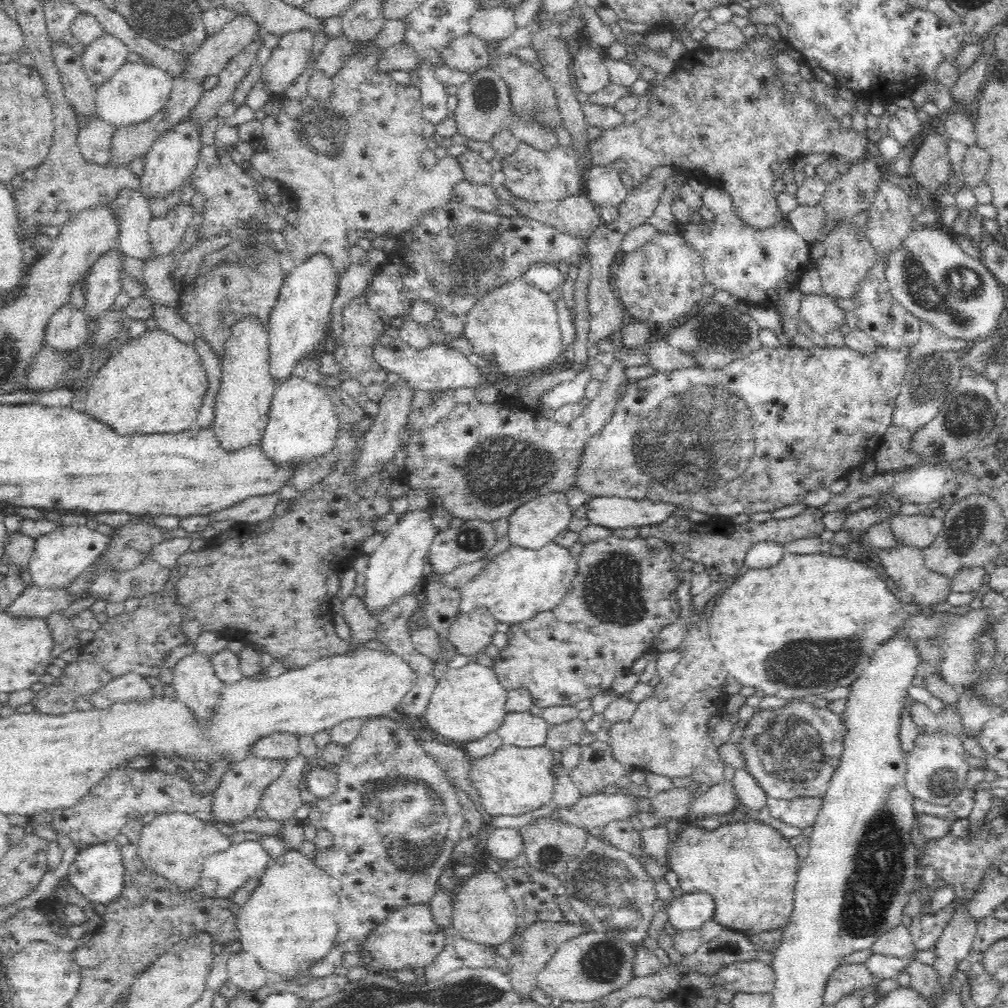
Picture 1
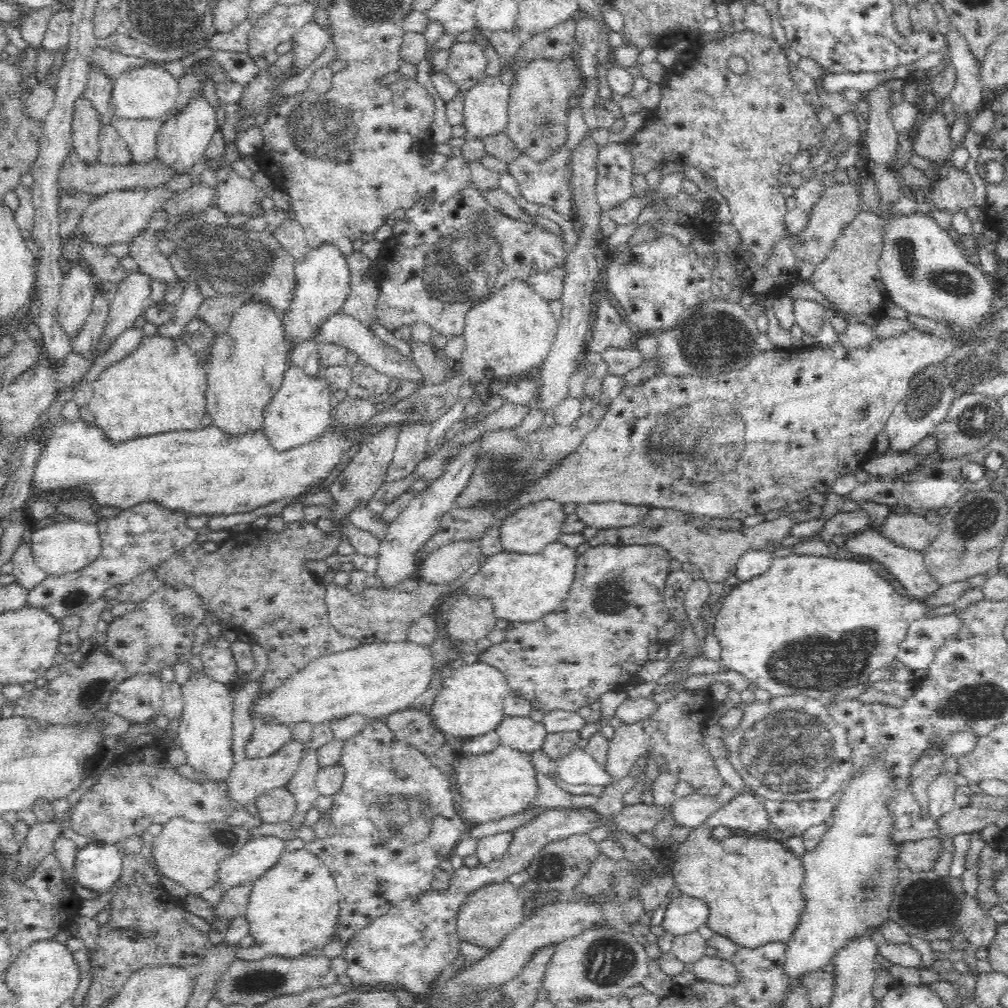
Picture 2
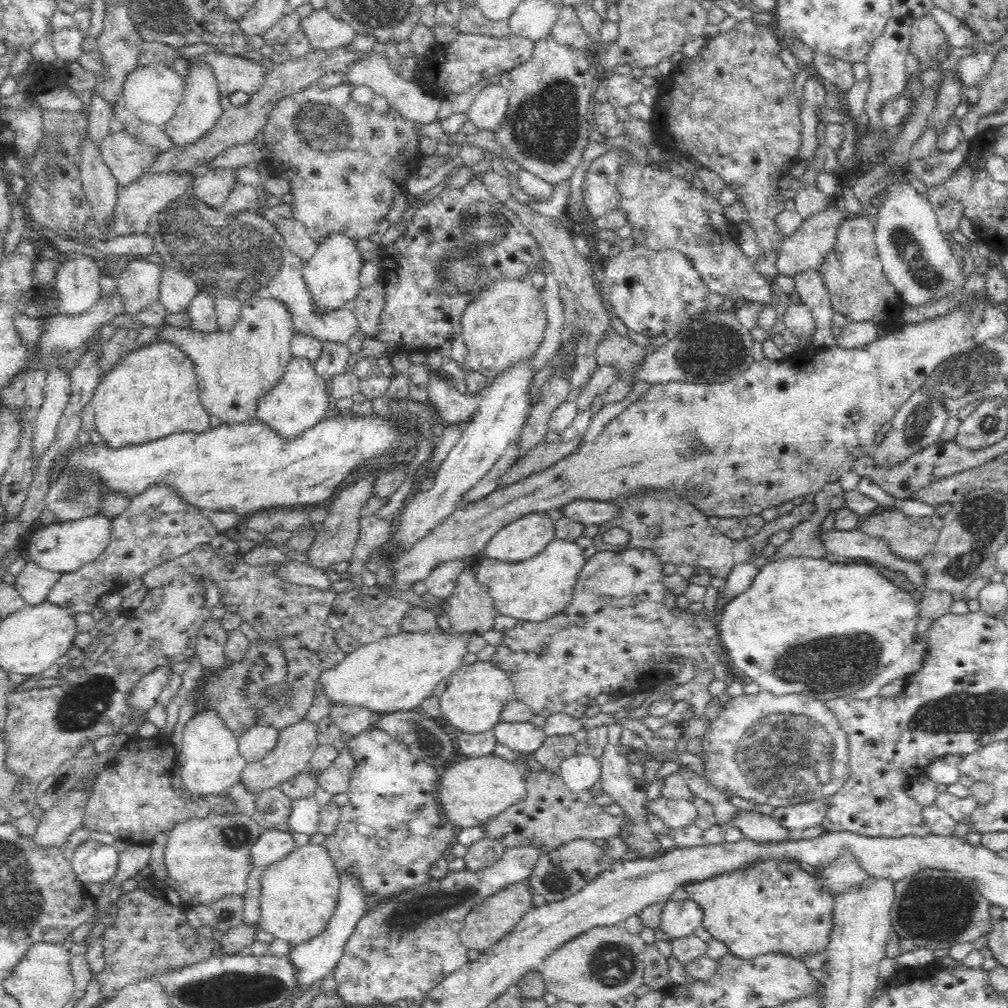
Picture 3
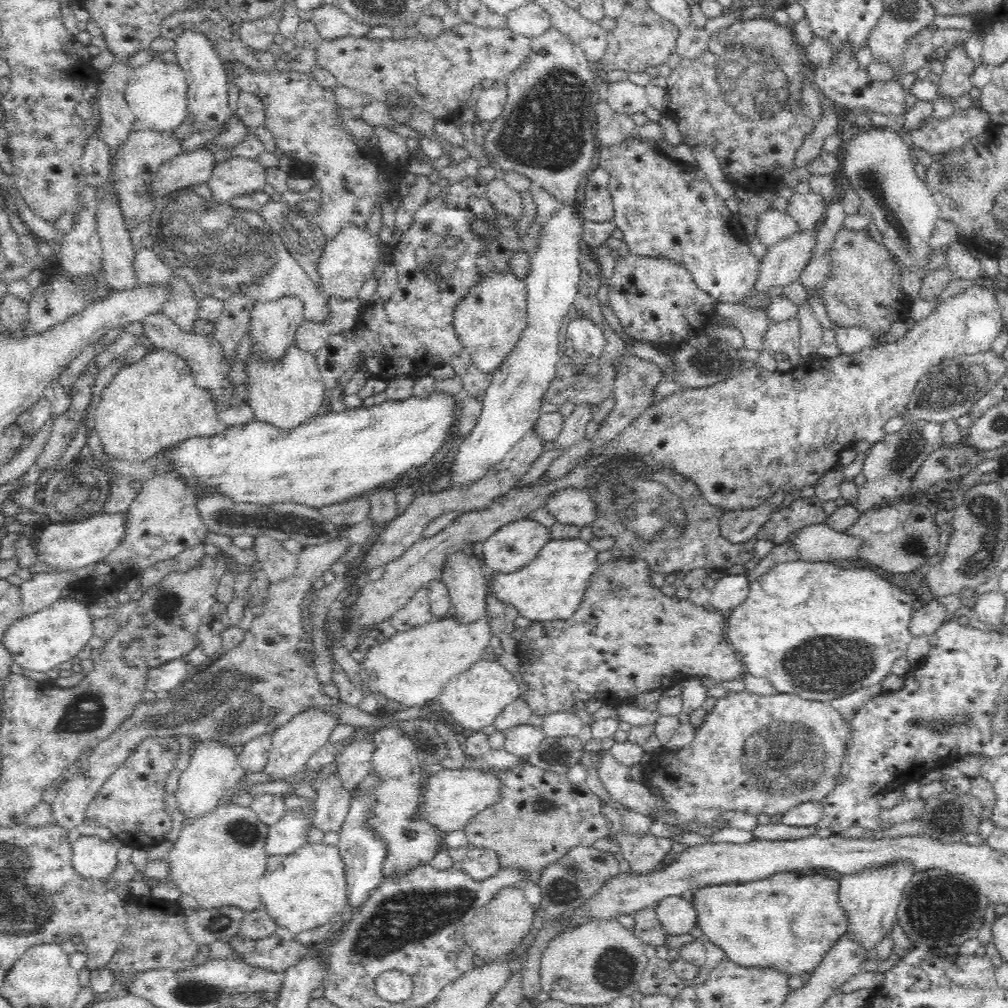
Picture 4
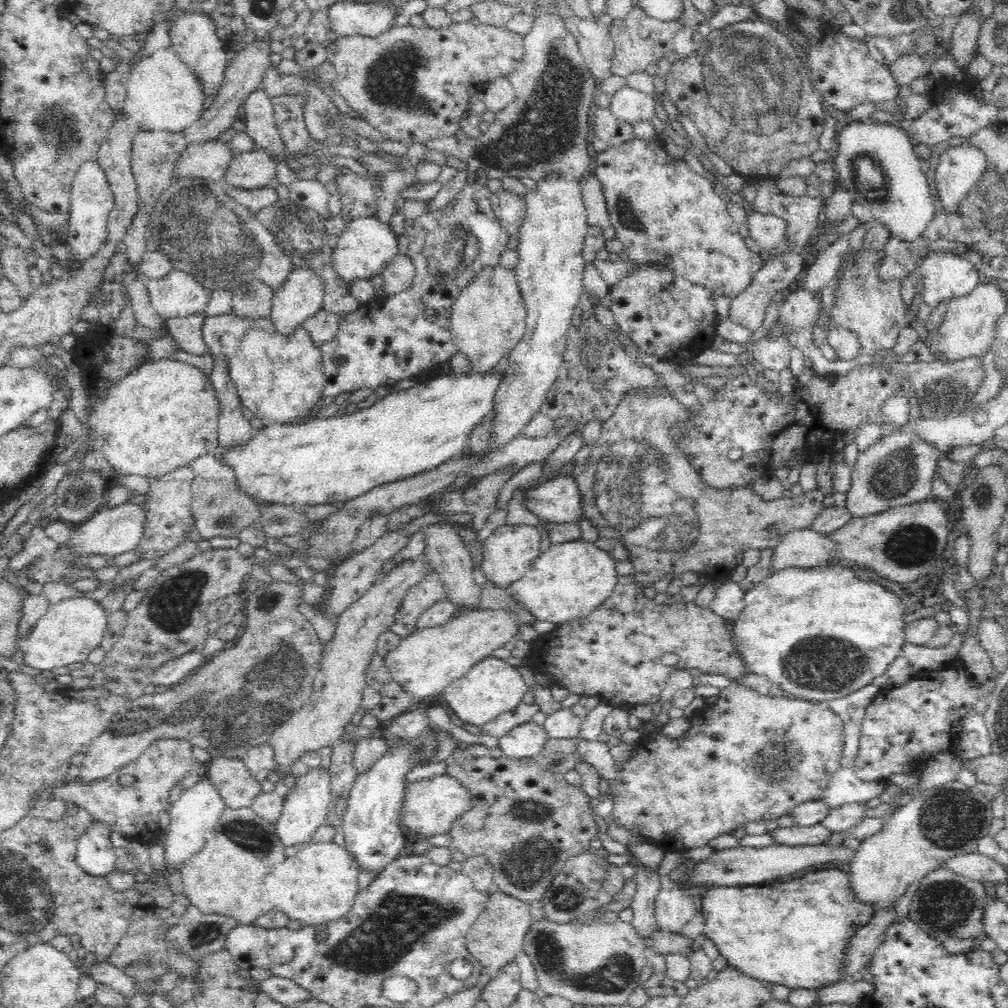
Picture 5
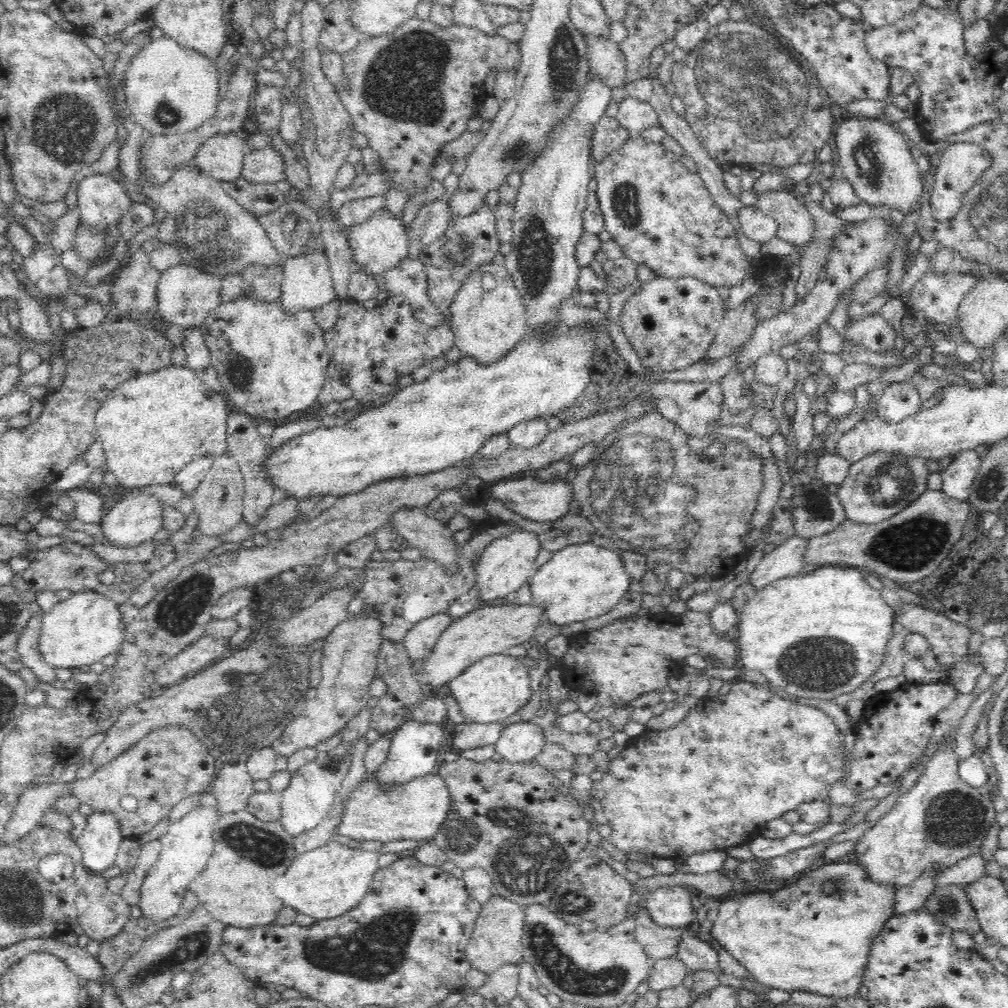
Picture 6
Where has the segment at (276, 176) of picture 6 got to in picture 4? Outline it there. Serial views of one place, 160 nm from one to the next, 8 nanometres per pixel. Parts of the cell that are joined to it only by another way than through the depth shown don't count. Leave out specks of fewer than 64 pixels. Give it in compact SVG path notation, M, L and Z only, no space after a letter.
M232 156L210 170L206 185L213 200L228 203L232 198L262 191L266 186L266 169L257 159Z

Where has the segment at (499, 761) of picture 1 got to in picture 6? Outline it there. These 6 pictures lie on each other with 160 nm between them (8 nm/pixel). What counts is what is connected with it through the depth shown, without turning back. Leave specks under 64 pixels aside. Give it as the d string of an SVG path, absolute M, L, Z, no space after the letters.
M438 774L418 777L395 791L380 791L376 783L362 781L346 805L344 822L336 833L357 841L388 842L401 839L433 839L442 828L452 808L452 793Z

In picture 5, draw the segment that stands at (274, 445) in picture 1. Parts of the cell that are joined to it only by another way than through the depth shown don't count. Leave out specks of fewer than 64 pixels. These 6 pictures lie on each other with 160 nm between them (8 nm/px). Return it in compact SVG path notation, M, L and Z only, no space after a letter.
M232 313L222 316L205 317L203 340L212 356L225 352L230 359L230 372L236 384L240 404L261 418L263 424L290 424L313 417L319 409L318 400L324 398L325 376L320 351L310 341L304 327L300 326L288 340L276 334L270 319L240 319Z

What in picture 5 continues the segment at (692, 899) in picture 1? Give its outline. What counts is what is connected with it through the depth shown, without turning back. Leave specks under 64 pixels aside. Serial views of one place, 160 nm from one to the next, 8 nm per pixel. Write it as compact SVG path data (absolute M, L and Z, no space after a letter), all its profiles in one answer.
M662 875L654 912L658 928L680 933L697 912L692 897L674 883L672 875Z

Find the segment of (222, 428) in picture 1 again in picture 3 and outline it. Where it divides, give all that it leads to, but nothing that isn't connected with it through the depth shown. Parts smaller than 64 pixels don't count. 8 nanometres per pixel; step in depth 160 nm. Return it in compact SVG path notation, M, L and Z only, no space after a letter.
M251 296L241 302L239 320L228 330L214 332L194 332L188 328L163 325L158 334L162 342L178 344L187 352L195 362L197 379L202 394L199 399L209 415L216 416L221 424L244 424L257 418L259 400L266 396L282 380L288 363L293 359L290 340L293 338L292 319L286 307L278 299L265 299L264 297Z

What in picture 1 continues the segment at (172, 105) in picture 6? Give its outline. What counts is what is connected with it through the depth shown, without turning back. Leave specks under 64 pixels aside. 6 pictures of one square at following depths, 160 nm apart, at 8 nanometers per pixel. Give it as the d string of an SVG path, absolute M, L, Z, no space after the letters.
M127 62L95 89L95 114L116 128L144 123L169 102L174 80L162 70L143 62Z

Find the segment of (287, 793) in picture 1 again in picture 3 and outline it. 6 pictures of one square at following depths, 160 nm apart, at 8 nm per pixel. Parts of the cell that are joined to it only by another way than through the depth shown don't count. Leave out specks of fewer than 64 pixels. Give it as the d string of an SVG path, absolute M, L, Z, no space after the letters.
M279 787L263 790L256 799L253 820L262 830L288 826L293 800Z

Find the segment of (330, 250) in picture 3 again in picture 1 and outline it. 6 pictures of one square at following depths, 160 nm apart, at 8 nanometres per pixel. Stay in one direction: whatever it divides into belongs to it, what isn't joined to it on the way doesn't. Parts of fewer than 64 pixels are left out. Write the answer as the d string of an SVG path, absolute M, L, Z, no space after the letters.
M315 254L310 256L302 264L297 264L292 272L285 276L284 284L281 286L276 304L272 306L266 333L268 333L268 373L274 381L274 386L284 384L293 375L294 369L301 363L302 359L311 358L312 352L318 350L320 342L328 335L328 322L330 319L332 300L336 296L336 284L338 274L332 269L328 257Z

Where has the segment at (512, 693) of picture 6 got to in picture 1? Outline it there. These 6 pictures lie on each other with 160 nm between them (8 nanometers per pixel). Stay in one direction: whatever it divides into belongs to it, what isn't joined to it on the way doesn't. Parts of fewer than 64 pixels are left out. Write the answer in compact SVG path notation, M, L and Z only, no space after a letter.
M473 660L463 668L450 668L437 680L421 717L422 723L442 741L465 745L466 742L479 739L490 731L496 731L503 723L506 714L506 692L497 680L493 668L487 668Z

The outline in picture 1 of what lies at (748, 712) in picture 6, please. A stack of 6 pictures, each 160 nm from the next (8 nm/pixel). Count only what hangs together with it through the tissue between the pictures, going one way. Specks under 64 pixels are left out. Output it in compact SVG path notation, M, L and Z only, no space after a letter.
M795 700L777 710L764 711L757 709L756 714L748 722L745 734L738 746L740 753L747 759L747 769L758 779L768 797L793 799L796 797L822 797L832 772L840 762L844 723L841 715Z

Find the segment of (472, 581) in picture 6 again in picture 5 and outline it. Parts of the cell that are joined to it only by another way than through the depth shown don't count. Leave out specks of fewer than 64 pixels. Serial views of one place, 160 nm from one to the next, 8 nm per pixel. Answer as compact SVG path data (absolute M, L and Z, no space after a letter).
M432 571L432 574L427 575L426 580L422 580L421 584L412 588L412 591L408 593L400 612L396 614L396 622L391 626L391 631L401 637L408 636L408 634L414 632L417 629L420 616L434 602L446 596L444 591L439 575Z

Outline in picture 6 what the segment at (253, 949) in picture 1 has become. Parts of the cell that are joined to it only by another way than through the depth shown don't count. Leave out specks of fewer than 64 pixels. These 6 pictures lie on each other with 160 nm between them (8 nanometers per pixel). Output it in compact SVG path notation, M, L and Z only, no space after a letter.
M331 840L308 854L302 853L300 858L294 858L286 872L274 878L271 888L283 906L292 908L296 914L306 914L317 921L333 919L360 904L372 885L373 874L378 870L379 856L379 852L350 848Z

